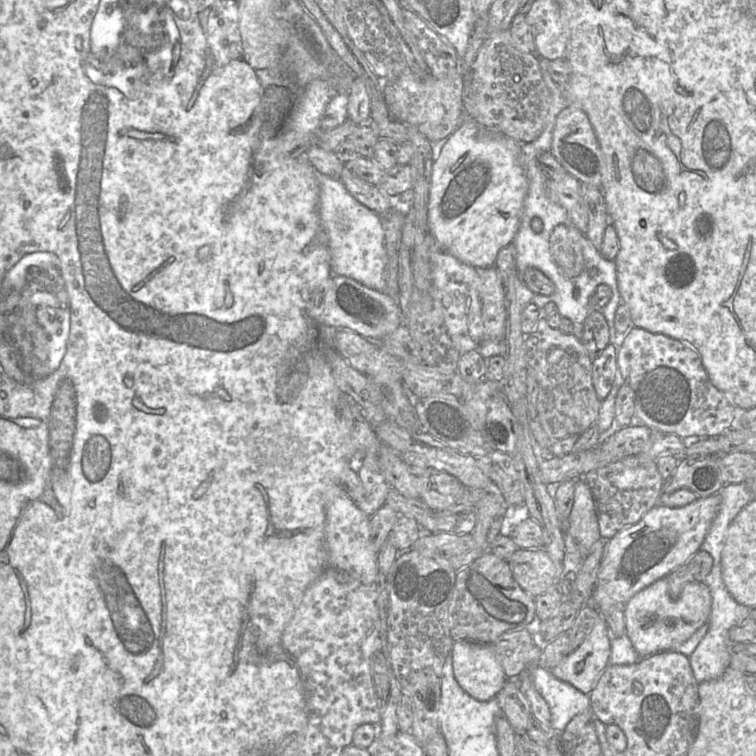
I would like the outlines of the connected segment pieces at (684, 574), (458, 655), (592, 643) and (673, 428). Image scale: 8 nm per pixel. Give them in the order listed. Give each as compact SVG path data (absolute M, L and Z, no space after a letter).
M699 549L685 564L665 577L670 597L677 599L686 583L704 582L712 565L712 556L707 551Z
M455 641L452 665L458 684L479 701L495 698L508 680L489 644Z
M601 617L578 648L549 670L559 680L571 684L582 693L589 694L600 674L609 665L610 653L610 633Z
M634 326L621 337L618 371L635 394L635 419L681 438L717 437L731 429L735 405L709 377L698 352L682 340Z

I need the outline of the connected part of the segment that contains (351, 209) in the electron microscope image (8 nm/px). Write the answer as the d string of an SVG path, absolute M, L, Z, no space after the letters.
M318 174L320 222L329 234L329 266L333 275L350 277L361 284L386 291L387 252L380 216L357 201L340 179Z

